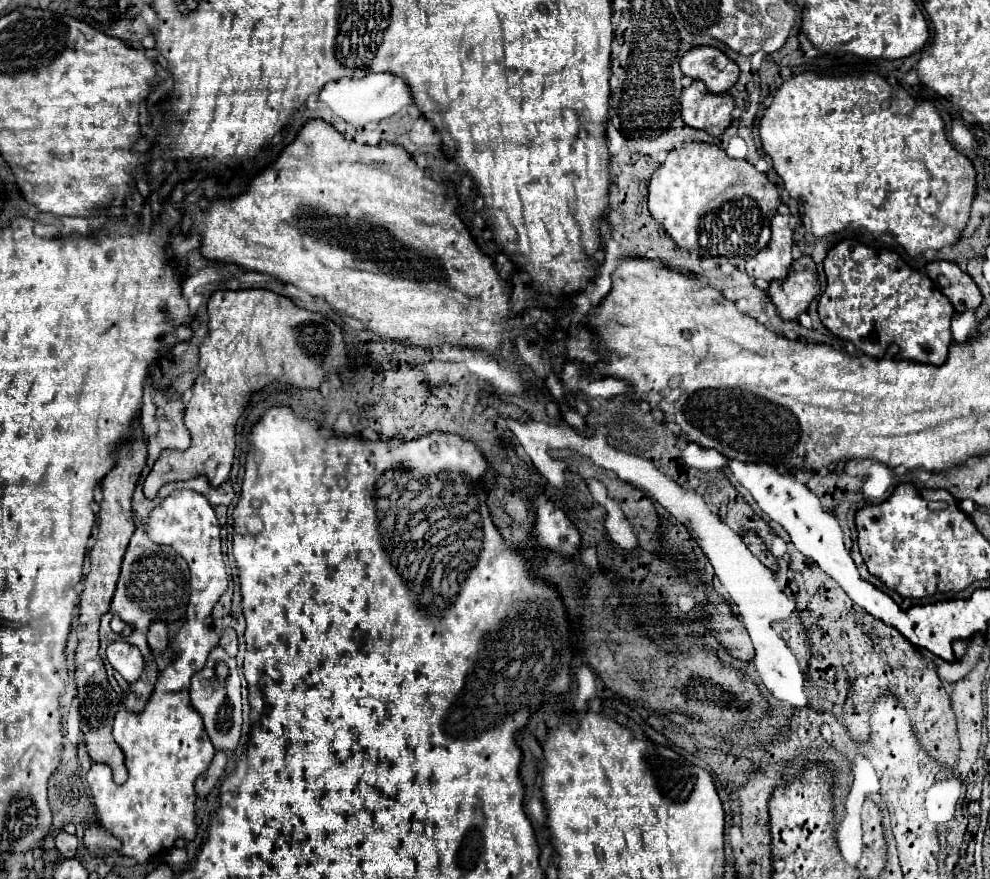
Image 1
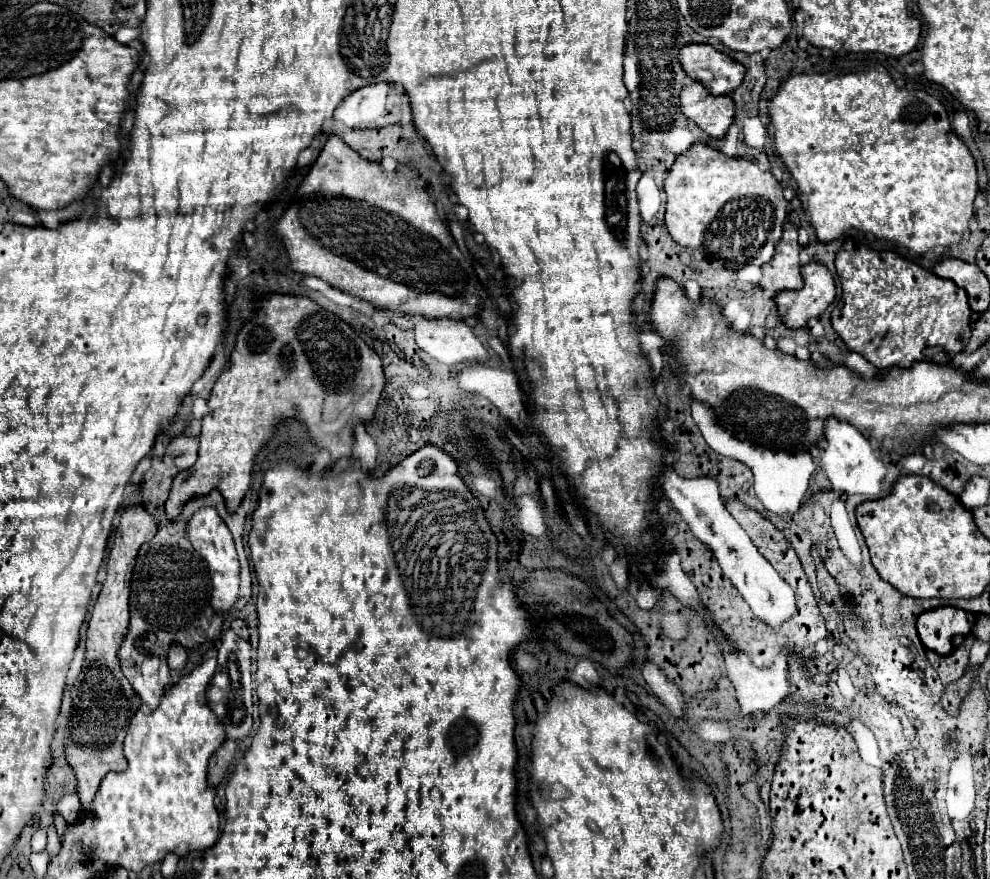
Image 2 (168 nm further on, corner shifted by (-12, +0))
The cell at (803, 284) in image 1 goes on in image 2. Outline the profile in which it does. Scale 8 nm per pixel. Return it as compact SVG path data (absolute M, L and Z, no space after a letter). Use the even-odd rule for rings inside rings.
M809 262L801 274L805 280L801 290L783 290L775 296L779 316L789 328L803 328L809 318L819 316L835 300L835 282L823 264Z

